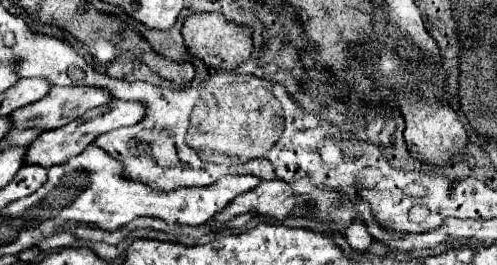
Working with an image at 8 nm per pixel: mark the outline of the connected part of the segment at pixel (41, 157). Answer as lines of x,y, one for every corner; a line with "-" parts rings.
112,99
108,105
100,105
94,107
90,111
86,111
82,117
74,119
72,123
58,127
58,129
50,129
44,131
38,139
34,139
28,147
28,155
26,155
26,163
32,165
42,165
42,167
50,167
62,161
68,161
70,157
82,153
90,143
94,143
94,139
106,131
118,129
118,127
132,127
138,121
142,121
146,115
146,105
142,101
122,101
122,99

